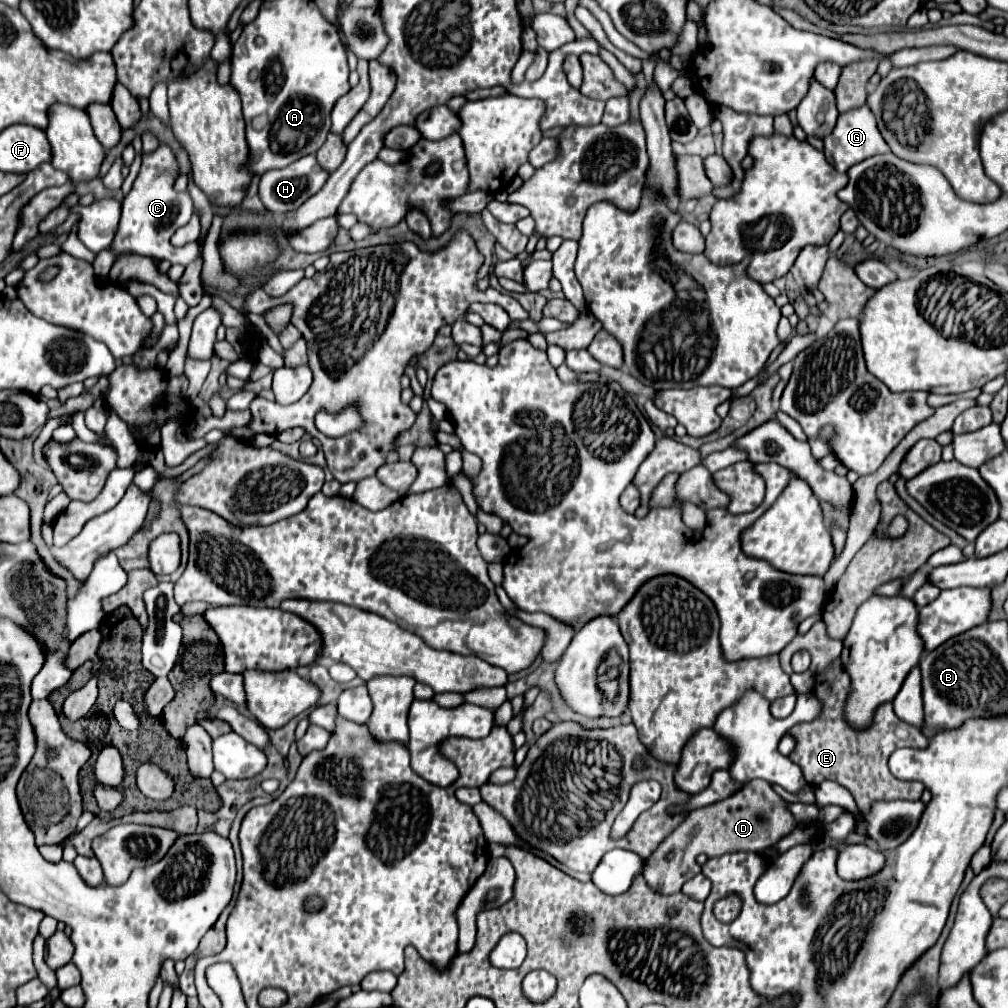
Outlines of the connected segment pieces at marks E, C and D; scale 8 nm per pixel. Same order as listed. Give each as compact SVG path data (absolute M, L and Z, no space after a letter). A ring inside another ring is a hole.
M840 663L830 665L816 679L816 699L822 703L820 715L810 723L798 723L790 729L790 735L796 741L796 747L788 755L796 765L802 767L804 779L814 785L824 779L836 781L846 787L858 803L858 809L868 811L872 801L892 801L892 799L920 799L924 785L914 781L898 781L888 769L888 757L898 747L926 749L928 739L920 733L918 727L904 723L892 711L892 705L886 703L876 711L874 723L866 731L854 731L844 721L844 703L850 691L850 679Z
M160 143L160 147L152 153L142 155L142 167L140 173L130 189L130 193L122 201L122 219L120 219L120 229L116 233L116 239L110 249L100 251L96 261L94 261L94 271L96 275L108 275L116 255L120 253L138 253L154 259L168 259L170 263L180 263L188 265L198 257L198 247L172 247L170 237L174 231L182 225L186 225L194 213L192 207L192 197L188 191L176 191L174 181L178 179L180 169L174 159L174 153L168 145Z
M754 779L734 797L688 813L686 821L682 821L682 825L678 825L678 829L670 833L670 837L666 837L666 841L662 841L662 845L646 859L650 861L650 865L646 865L644 879L658 893L678 893L688 879L700 873L700 865L696 865L694 861L696 855L706 853L708 857L716 857L720 853L732 851L760 853L762 849L768 849L790 835L794 827L796 821L786 809L786 801L770 787L770 783ZM666 853L670 853L672 857L666 857Z

